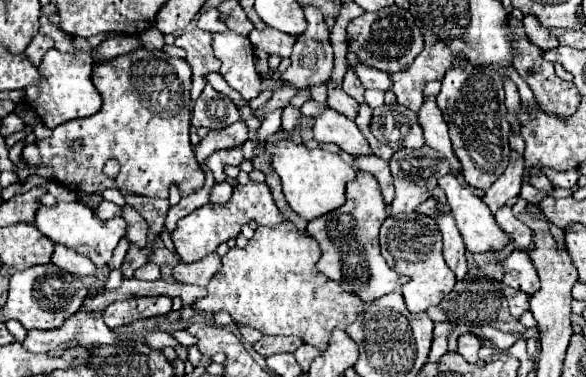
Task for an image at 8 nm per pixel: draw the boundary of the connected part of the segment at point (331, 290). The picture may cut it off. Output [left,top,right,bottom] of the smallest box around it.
[195,222,363,350]

